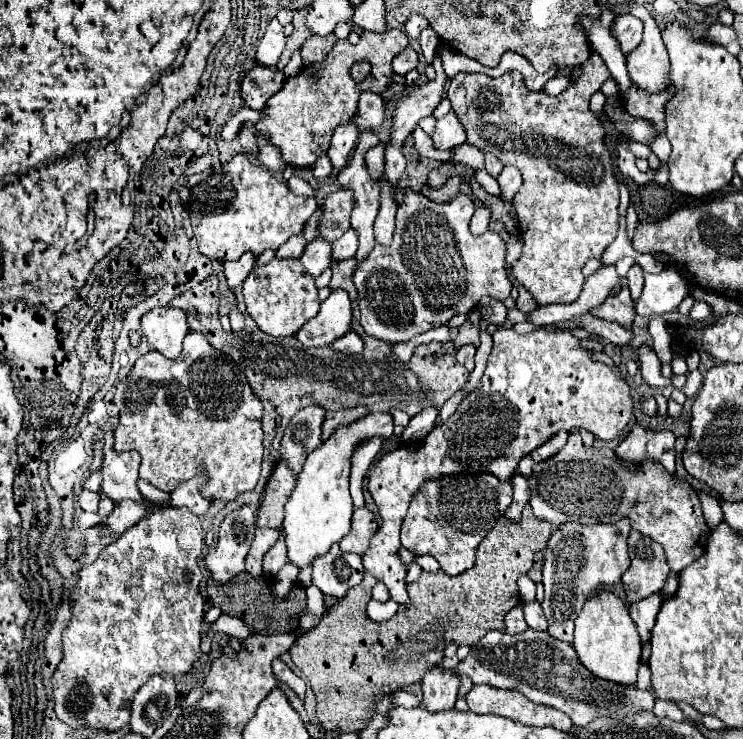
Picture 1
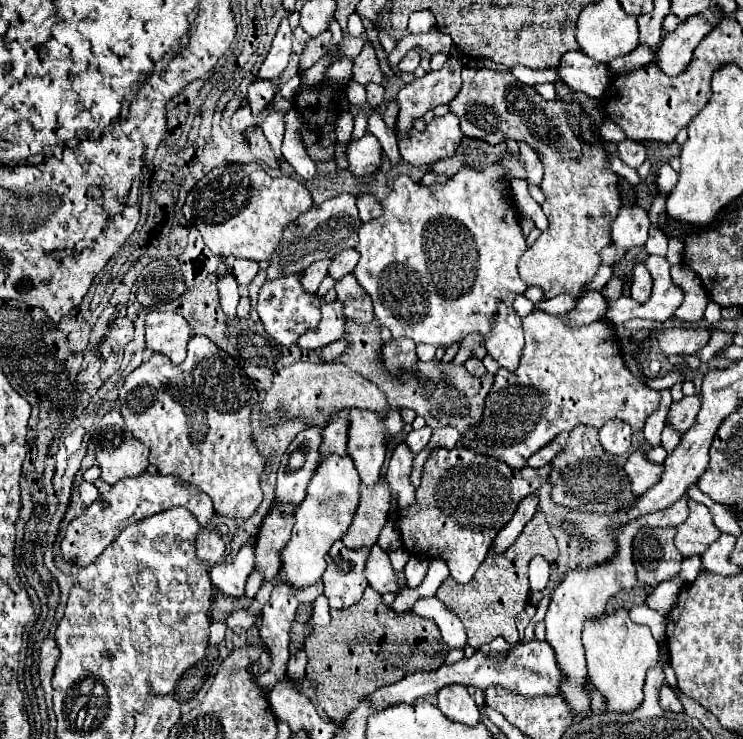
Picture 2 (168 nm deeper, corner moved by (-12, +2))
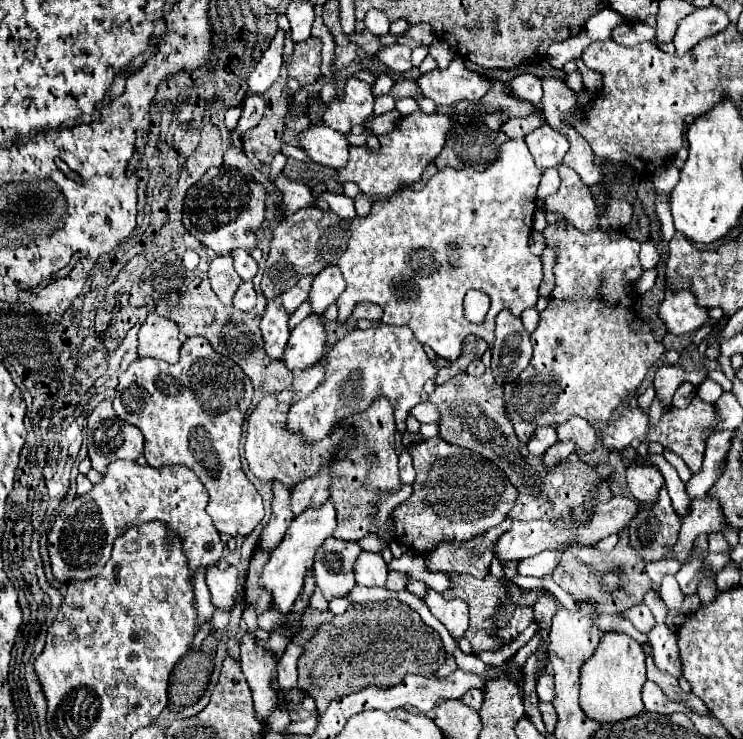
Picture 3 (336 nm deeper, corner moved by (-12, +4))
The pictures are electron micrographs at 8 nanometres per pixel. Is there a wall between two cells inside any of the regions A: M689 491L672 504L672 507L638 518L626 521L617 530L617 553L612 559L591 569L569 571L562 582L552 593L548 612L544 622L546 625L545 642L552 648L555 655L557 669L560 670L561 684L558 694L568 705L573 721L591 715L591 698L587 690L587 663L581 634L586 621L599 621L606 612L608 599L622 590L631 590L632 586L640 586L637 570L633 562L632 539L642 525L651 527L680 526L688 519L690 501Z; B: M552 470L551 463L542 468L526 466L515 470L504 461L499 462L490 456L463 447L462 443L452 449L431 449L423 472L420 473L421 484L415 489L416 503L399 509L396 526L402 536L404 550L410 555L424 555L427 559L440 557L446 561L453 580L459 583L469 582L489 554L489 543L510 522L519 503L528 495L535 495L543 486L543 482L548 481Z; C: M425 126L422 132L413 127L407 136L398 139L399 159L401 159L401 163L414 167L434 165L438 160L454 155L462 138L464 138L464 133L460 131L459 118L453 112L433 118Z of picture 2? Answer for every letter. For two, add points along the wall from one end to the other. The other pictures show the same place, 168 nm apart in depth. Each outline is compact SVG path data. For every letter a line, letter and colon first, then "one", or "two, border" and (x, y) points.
A: one
B: one
C: one

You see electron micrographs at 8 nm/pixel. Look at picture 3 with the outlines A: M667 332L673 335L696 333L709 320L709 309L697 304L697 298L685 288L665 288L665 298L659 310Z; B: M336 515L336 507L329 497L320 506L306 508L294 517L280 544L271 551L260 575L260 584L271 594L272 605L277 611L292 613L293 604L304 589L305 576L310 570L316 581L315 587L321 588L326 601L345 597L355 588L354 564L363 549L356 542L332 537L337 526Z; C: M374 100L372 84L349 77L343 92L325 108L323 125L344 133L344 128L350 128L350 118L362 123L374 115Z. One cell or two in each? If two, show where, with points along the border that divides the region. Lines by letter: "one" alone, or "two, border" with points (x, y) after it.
A: one
B: two, border (331, 537), (316, 550), (312, 569)
C: one

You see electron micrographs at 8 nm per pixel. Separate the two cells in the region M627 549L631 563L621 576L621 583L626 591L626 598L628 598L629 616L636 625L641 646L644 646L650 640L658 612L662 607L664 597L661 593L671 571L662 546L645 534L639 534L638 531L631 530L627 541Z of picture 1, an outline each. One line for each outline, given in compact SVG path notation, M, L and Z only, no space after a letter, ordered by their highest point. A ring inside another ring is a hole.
M631 530L627 541L629 568L621 576L629 604L662 593L671 573L662 546L654 539Z
M658 593L635 604L629 604L629 616L636 625L641 646L644 646L650 640L663 601L663 594Z

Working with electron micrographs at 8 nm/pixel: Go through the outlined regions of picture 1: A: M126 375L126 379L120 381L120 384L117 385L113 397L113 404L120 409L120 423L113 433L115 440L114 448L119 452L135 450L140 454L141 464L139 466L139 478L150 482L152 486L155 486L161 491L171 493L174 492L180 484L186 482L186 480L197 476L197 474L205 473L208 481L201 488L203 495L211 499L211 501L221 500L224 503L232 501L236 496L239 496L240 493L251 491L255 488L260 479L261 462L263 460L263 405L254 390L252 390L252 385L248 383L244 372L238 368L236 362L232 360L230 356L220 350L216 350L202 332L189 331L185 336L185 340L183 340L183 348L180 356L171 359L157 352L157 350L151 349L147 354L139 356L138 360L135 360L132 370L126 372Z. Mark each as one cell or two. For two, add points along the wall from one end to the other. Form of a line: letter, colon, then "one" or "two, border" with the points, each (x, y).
A: one

